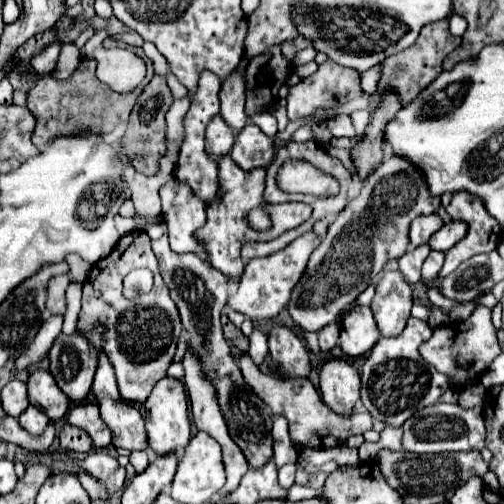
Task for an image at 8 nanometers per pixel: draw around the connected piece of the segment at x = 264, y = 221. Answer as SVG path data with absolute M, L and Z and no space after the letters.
M261 207L251 209L251 211L247 213L247 223L249 223L251 229L255 229L255 231L267 231L267 229L271 229L271 217L269 217L269 213L267 213L265 209L261 209Z

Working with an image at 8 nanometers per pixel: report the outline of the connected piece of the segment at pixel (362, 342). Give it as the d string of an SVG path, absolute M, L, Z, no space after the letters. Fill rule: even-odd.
M353 305L349 311L343 313L339 345L347 357L367 355L377 339L379 331L367 305Z

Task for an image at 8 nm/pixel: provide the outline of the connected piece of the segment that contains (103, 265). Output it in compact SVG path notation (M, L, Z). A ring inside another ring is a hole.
M133 231L125 235L109 257L91 267L87 283L83 285L83 307L79 311L77 329L93 331L95 327L103 327L101 347L115 369L121 399L133 405L145 403L155 383L167 375L181 333L179 311L175 309L169 289L159 275L157 257L151 249L151 239L147 233ZM137 267L151 269L155 273L155 285L145 297L127 301L121 295L121 283L123 277Z

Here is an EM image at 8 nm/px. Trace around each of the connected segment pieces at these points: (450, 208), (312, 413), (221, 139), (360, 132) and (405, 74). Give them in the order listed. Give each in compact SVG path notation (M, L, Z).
M457 191L457 193L443 193L441 195L441 205L445 207L445 211L451 215L451 219L459 219L459 221L465 221L469 225L469 231L467 235L457 243L453 245L447 253L445 253L445 265L439 273L439 277L447 277L453 269L459 267L461 261L477 255L477 253L487 253L487 251L493 251L497 249L499 245L499 239L501 239L501 227L499 223L491 217L491 213L487 211L483 199L467 193L467 191Z
M247 355L241 357L239 369L241 369L243 377L247 379L247 383L253 387L253 391L271 409L271 413L283 415L289 421L289 435L291 435L291 441L297 445L321 447L321 443L315 443L315 441L321 441L323 437L333 437L335 443L343 443L347 437L361 435L371 429L371 415L367 411L355 409L351 415L337 415L333 409L329 409L323 403L319 391L315 389L315 385L309 379L277 379L275 375L263 373Z
M215 115L205 129L205 149L209 155L217 155L215 159L227 155L233 147L235 141L235 133L231 131L231 127L223 121L221 115Z
M355 111L355 113L351 113L351 119L353 119L355 131L357 131L357 139L361 141L365 135L365 127L369 123L369 113L367 111Z
M437 21L431 25L425 25L415 41L415 45L411 45L409 49L395 53L391 57L387 57L381 63L381 77L377 83L377 91L369 97L369 107L371 113L375 109L379 109L383 95L387 93L395 93L397 97L401 97L403 105L407 105L409 101L413 101L423 89L427 89L431 85L431 81L435 81L441 73L441 61L445 55L449 55L455 47L461 45L461 37L453 37L447 29L447 21Z

